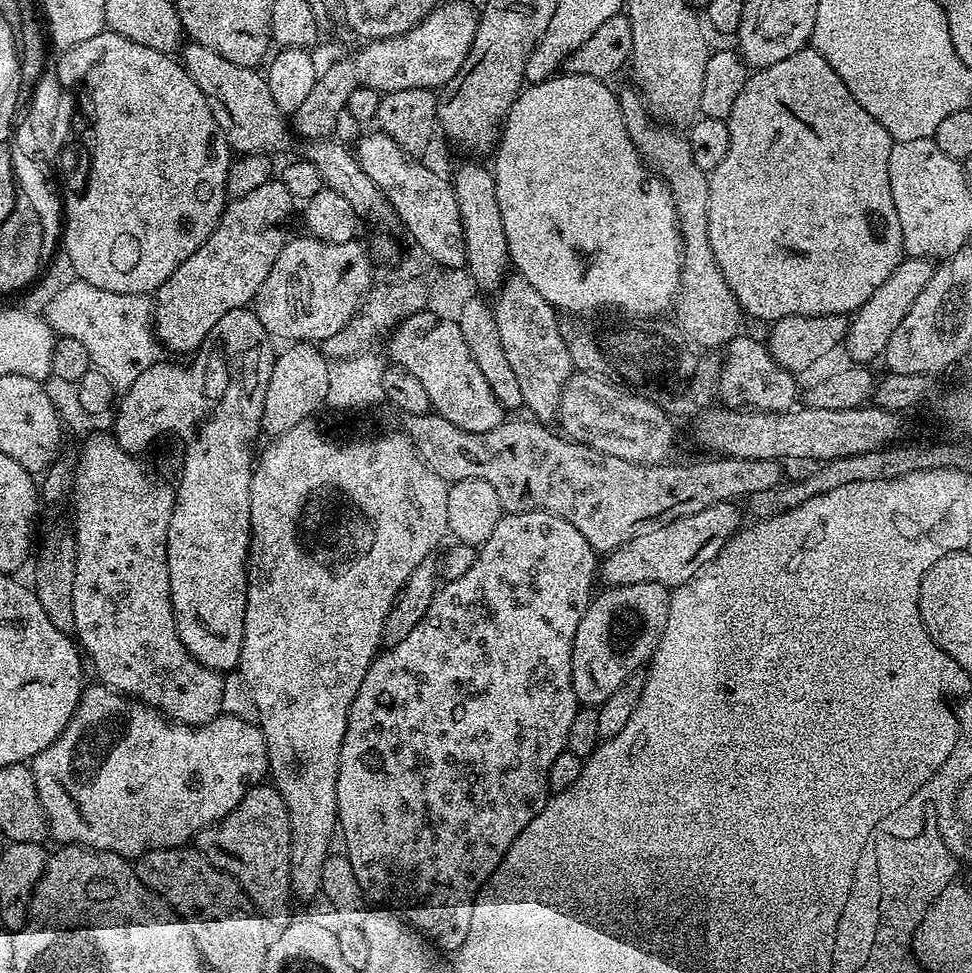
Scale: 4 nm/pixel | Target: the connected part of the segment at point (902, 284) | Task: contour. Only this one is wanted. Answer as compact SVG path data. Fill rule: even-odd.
M908 256L901 259L900 263L890 275L888 280L870 294L870 298L851 317L848 325L848 334L844 337L843 351L848 351L848 356L853 365L872 366L875 360L879 361L884 355L886 346L890 342L894 330L902 323L902 318L914 306L914 298L922 294L926 282L930 282L934 271L934 264L931 259L922 256Z

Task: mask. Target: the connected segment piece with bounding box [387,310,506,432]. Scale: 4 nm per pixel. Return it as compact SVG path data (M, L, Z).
M427 310L416 312L397 324L396 331L392 333L387 344L390 358L388 360L393 365L403 365L406 371L414 374L415 378L422 382L435 415L446 418L451 424L467 432L494 430L499 424L505 423L506 410L498 402L498 398L494 398L486 378L482 378L482 370L478 370L478 362L474 362L470 354L470 346L466 346L466 338L462 336L462 330L457 321L436 316Z

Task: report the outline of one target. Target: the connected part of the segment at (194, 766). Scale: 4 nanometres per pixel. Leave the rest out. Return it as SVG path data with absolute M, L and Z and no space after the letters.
M99 682L89 683L80 693L78 706L60 737L50 746L46 746L46 750L32 757L30 767L34 774L34 782L38 786L38 798L40 805L43 806L45 819L48 821L51 839L60 840L56 842L64 846L83 846L98 852L113 852L125 858L139 858L144 852L155 848L178 848L187 845L197 832L201 832L203 828L208 828L211 824L217 824L223 816L229 816L240 805L249 788L259 785L263 781L260 779L263 776L265 779L269 775L268 747L255 723L244 721L240 717L217 714L205 724L195 726L178 724L174 720L169 720L159 708L153 708L151 704L145 704L131 696L126 696L123 692L117 692L115 688Z

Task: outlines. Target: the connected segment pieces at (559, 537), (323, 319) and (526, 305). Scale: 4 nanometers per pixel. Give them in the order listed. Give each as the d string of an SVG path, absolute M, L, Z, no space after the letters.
M539 510L509 512L501 516L498 526L494 526L494 534L490 534L485 544L479 545L474 566L470 566L462 578L441 583L434 602L430 602L430 610L426 610L426 618L422 618L402 642L381 651L372 661L350 706L336 787L338 828L342 836L344 832L343 851L354 870L354 878L358 878L361 893L376 903L373 905L399 914L441 953L454 954L462 942L466 942L474 918L474 902L481 888L502 862L506 850L510 850L514 838L518 838L546 806L550 795L550 766L554 766L558 754L566 751L570 725L578 711L572 685L572 647L574 634L578 634L578 622L593 599L592 580L594 584L597 576L598 554L570 522Z
M301 234L297 240L289 239L285 243L282 254L278 254L274 266L270 266L270 274L266 274L266 282L262 282L254 301L255 314L269 336L281 336L284 342L323 342L338 334L338 330L345 328L356 317L357 310L374 287L374 260L369 249L367 252L360 243L359 239L341 244L322 242L307 234Z
M519 274L509 275L497 291L496 325L502 348L522 389L525 409L537 423L552 424L560 415L564 388L574 374L567 337L558 322L559 315L538 290Z

